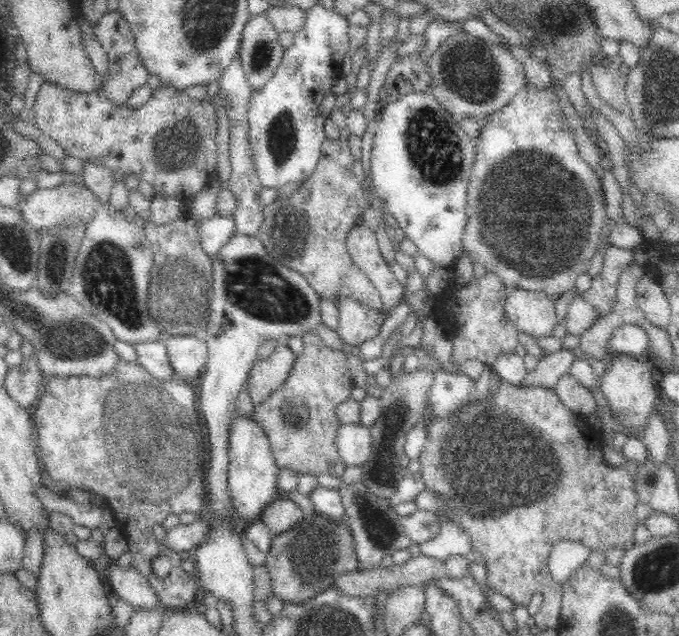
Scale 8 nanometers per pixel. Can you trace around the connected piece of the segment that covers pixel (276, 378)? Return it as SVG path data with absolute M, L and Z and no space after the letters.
M280 338L268 358L253 361L245 386L255 406L260 406L282 387L294 366L297 355L288 347L287 341L287 338Z

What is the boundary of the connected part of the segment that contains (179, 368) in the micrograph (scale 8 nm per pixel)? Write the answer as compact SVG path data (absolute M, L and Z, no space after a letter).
M202 335L166 336L165 343L175 376L187 383L202 375L207 361L207 344Z

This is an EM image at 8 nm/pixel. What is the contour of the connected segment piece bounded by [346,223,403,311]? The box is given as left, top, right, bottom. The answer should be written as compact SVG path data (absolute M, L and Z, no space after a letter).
M361 223L352 226L346 238L346 249L354 264L377 288L384 303L383 310L394 310L402 298L403 288L382 258L375 232Z

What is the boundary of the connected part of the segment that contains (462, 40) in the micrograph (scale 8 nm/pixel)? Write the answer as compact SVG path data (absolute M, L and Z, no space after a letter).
M475 36L448 37L434 52L428 64L432 77L432 94L455 120L476 118L484 124L492 114L512 102L525 84L525 71L511 52Z

